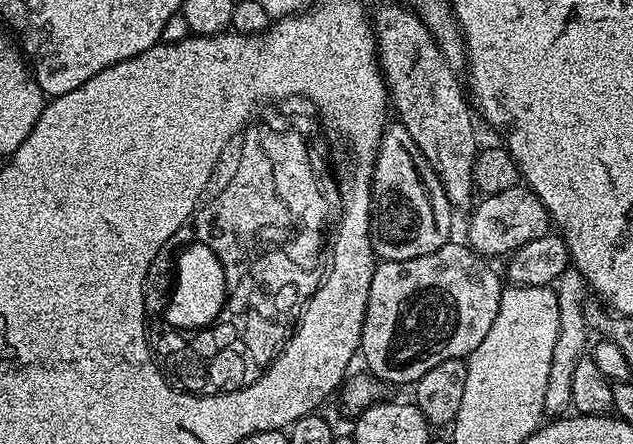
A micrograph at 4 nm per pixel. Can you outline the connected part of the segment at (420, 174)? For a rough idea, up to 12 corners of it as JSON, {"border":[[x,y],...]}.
{"border":[[387,125],[368,195],[384,262],[451,241],[455,214],[412,136]]}

